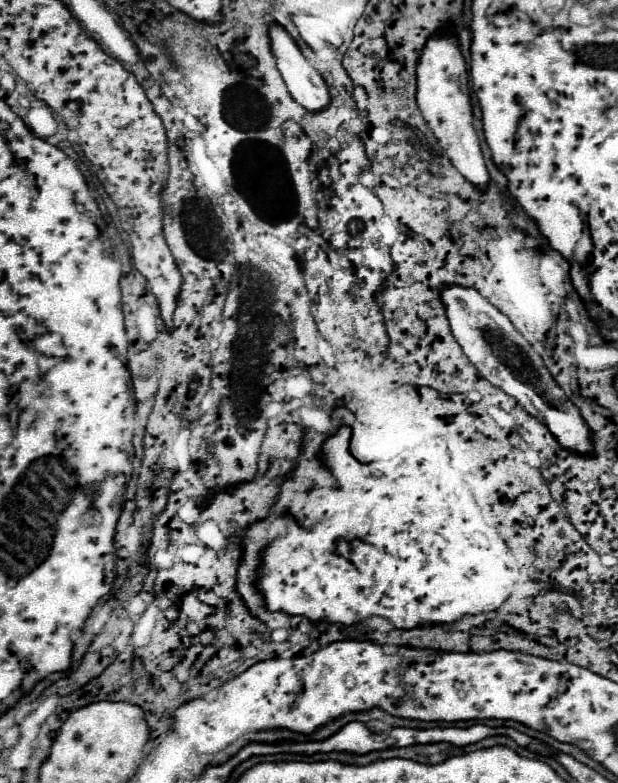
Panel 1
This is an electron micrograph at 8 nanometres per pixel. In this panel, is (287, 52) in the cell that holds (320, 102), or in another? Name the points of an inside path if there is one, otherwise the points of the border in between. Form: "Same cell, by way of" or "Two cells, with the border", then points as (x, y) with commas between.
Same cell, by way of (316, 102)

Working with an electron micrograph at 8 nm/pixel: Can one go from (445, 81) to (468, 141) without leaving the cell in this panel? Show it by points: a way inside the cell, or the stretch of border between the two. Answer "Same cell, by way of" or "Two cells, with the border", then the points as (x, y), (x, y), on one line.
Same cell, by way of (447, 108), (468, 140)

